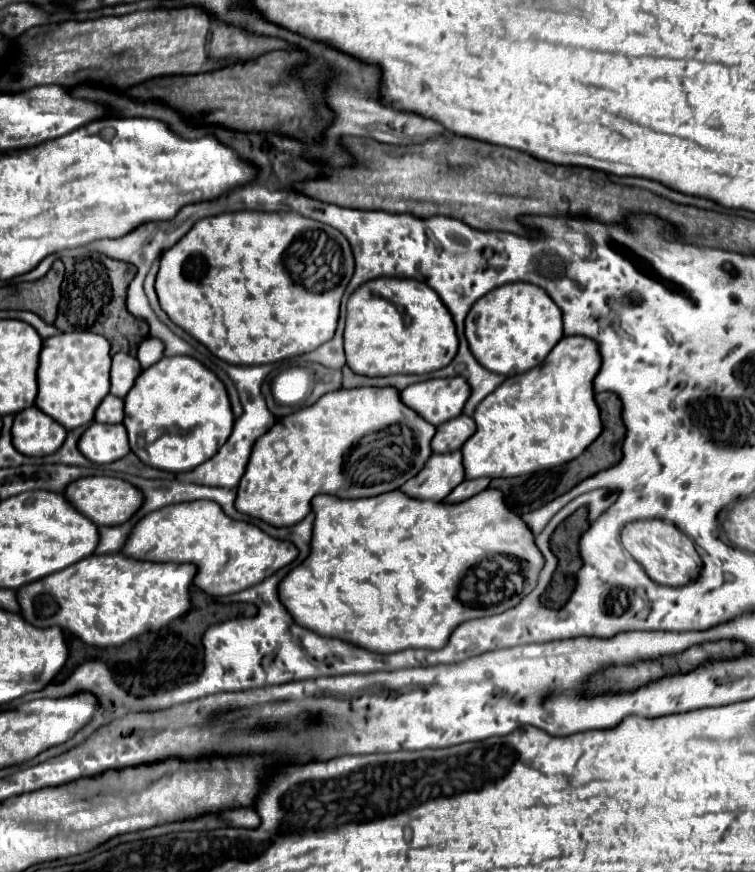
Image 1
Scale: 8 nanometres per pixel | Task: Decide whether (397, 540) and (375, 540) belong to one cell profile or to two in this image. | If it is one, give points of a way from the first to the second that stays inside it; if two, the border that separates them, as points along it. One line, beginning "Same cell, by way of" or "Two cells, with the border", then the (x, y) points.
Same cell, by way of (386, 540)

